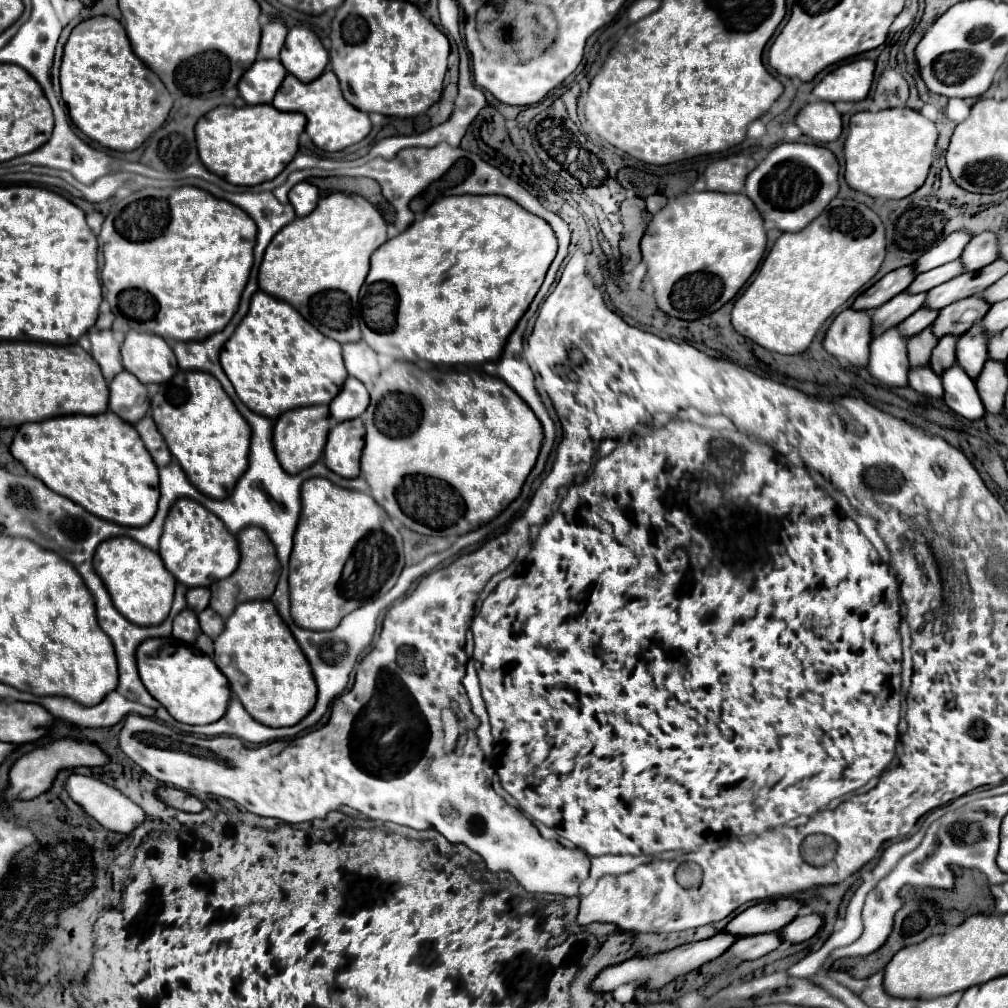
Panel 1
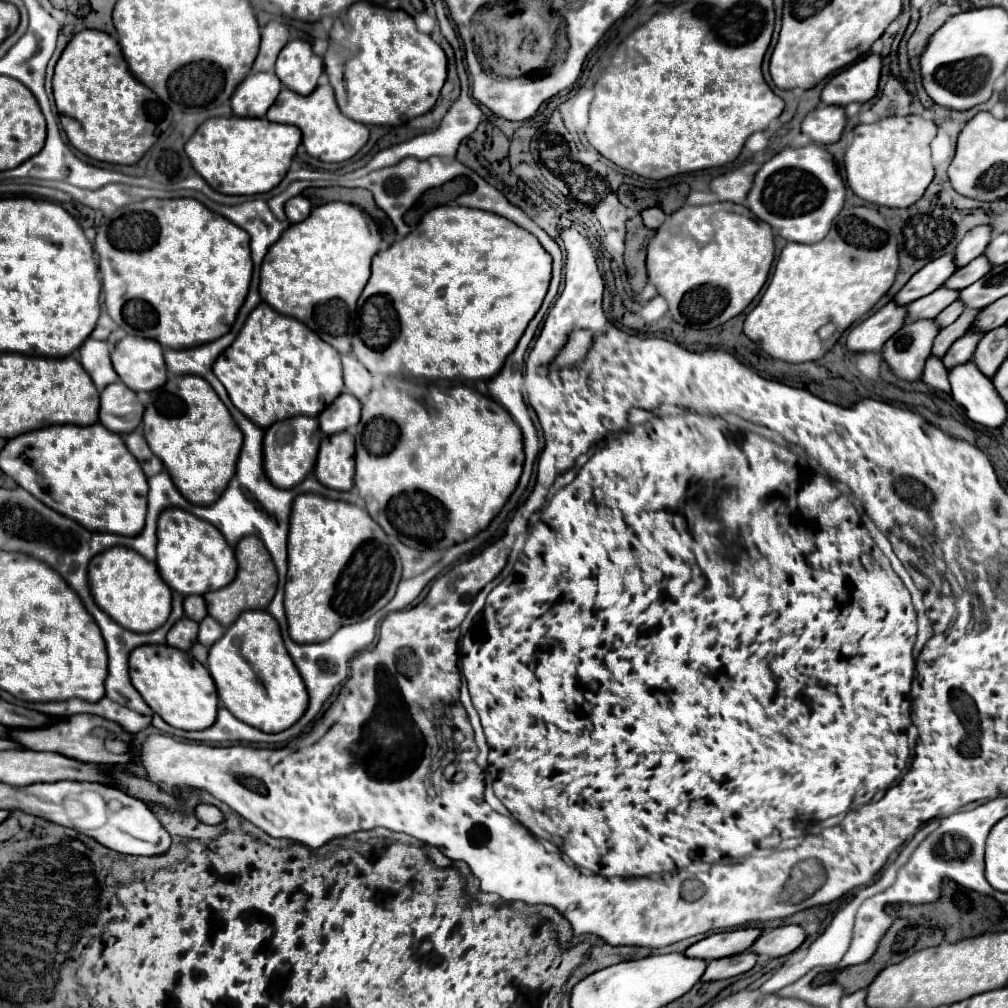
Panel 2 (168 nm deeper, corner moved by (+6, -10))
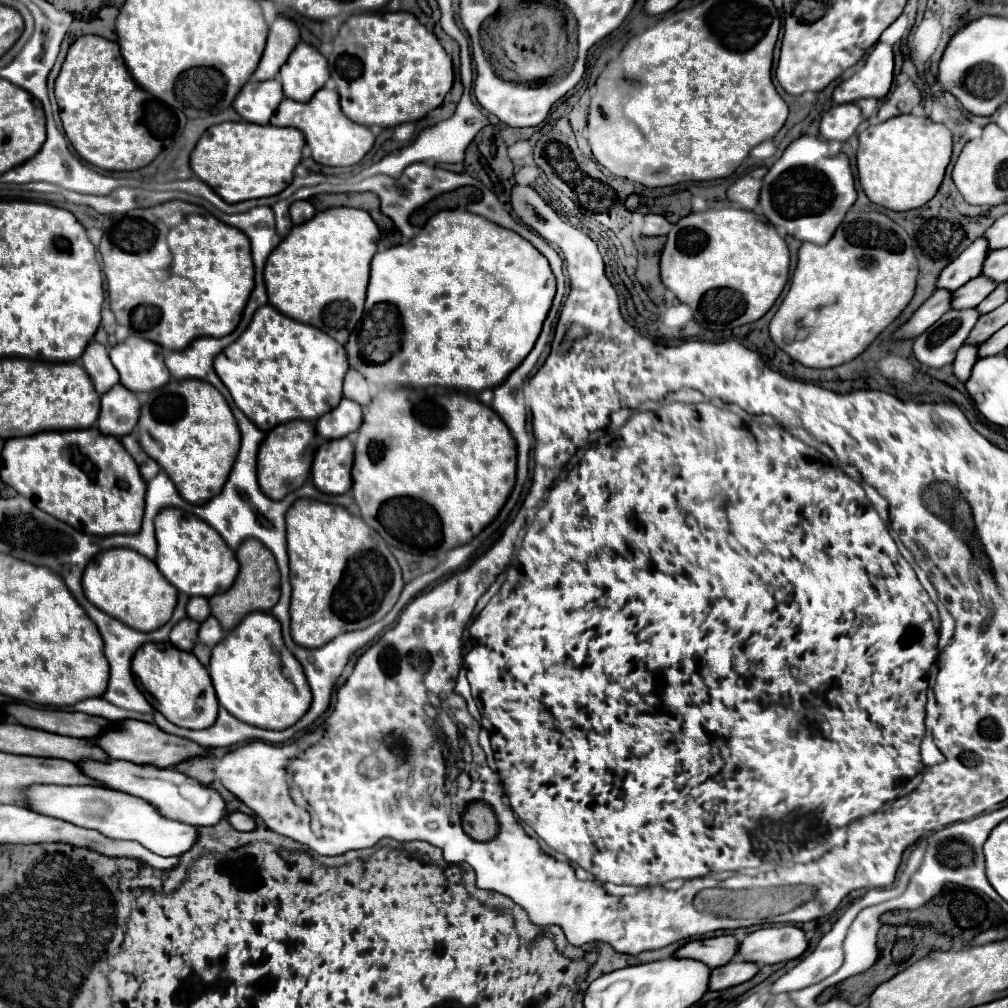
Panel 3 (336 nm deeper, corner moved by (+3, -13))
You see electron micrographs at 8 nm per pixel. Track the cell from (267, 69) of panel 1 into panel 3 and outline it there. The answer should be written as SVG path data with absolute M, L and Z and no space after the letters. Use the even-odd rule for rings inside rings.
M249 80L241 92L237 94L233 108L245 122L253 124L269 124L269 118L273 116L275 108L283 100L283 90L279 80L265 80L265 82L255 82Z

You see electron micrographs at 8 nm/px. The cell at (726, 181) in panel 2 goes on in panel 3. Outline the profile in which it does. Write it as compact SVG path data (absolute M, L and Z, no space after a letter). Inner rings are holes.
M755 168L749 174L745 174L743 178L739 178L735 184L731 184L727 188L727 198L731 202L737 202L745 210L753 210L759 200L759 190L761 190L765 172L767 172L767 168Z

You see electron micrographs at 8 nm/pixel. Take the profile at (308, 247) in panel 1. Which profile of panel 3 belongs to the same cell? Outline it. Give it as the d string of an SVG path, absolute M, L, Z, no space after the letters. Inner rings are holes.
M329 208L305 224L293 226L265 264L269 302L281 314L311 324L345 346L363 314L369 264L379 236L373 218L359 208Z

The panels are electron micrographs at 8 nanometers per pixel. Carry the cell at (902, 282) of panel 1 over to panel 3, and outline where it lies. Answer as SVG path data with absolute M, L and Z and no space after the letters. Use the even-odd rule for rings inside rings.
M977 238L967 250L963 250L951 264L947 264L941 270L935 288L945 288L949 292L955 292L959 286L977 278L987 254L989 254L987 242L983 238Z

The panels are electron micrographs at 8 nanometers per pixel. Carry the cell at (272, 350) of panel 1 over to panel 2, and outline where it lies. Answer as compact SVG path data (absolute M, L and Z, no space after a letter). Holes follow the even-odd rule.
M260 303L248 315L234 343L228 349L224 349L224 353L220 353L214 363L214 374L226 387L234 407L240 409L252 423L256 423L262 429L268 429L272 423L282 421L284 417L318 417L322 409L326 409L344 389L340 369L340 353L332 349L332 345L322 341L304 323L276 313L268 303Z

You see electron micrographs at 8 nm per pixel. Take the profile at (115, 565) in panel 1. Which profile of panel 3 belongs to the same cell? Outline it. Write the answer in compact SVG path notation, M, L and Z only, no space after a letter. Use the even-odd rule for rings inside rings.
M111 548L99 552L99 556L95 556L85 568L83 590L87 600L91 600L91 604L99 610L139 632L151 632L167 624L177 604L177 590L163 580L155 562L131 548Z

